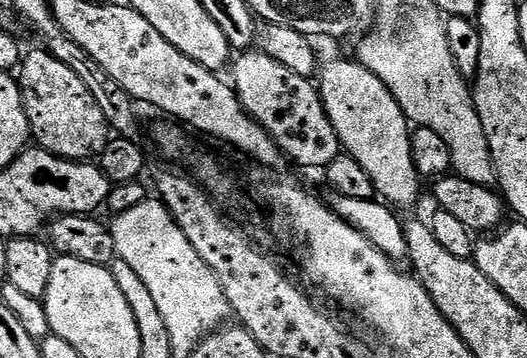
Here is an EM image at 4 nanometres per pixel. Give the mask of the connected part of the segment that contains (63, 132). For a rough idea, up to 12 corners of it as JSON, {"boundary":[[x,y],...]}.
{"boundary":[[49,51],[24,55],[31,138],[72,162],[111,137],[87,84]]}

